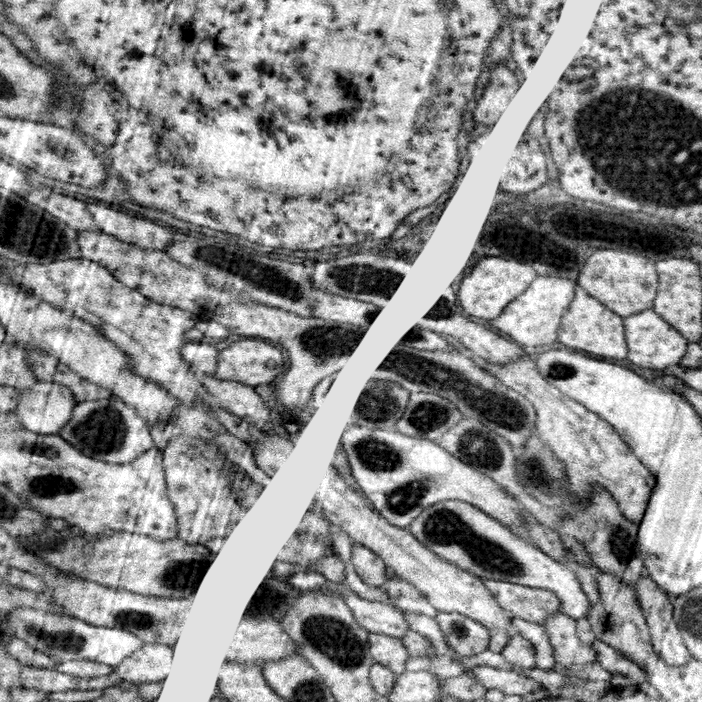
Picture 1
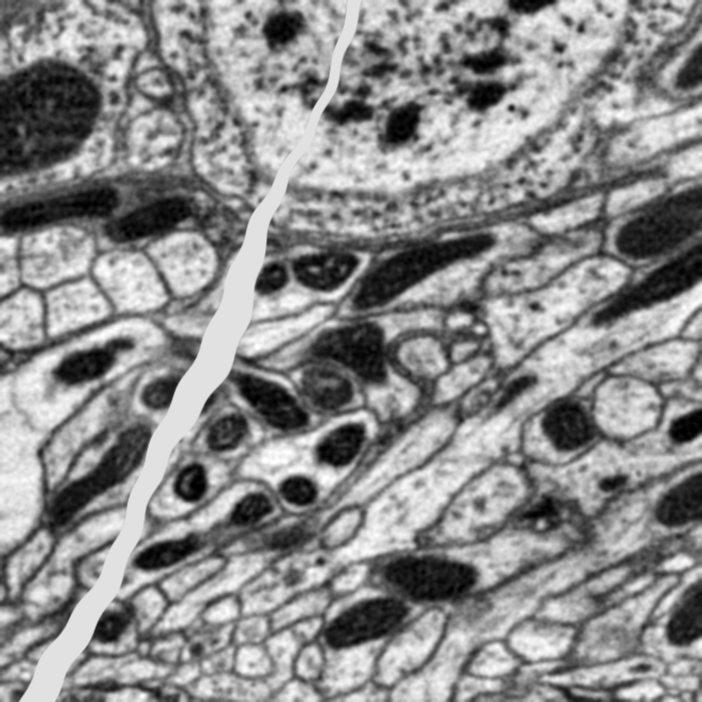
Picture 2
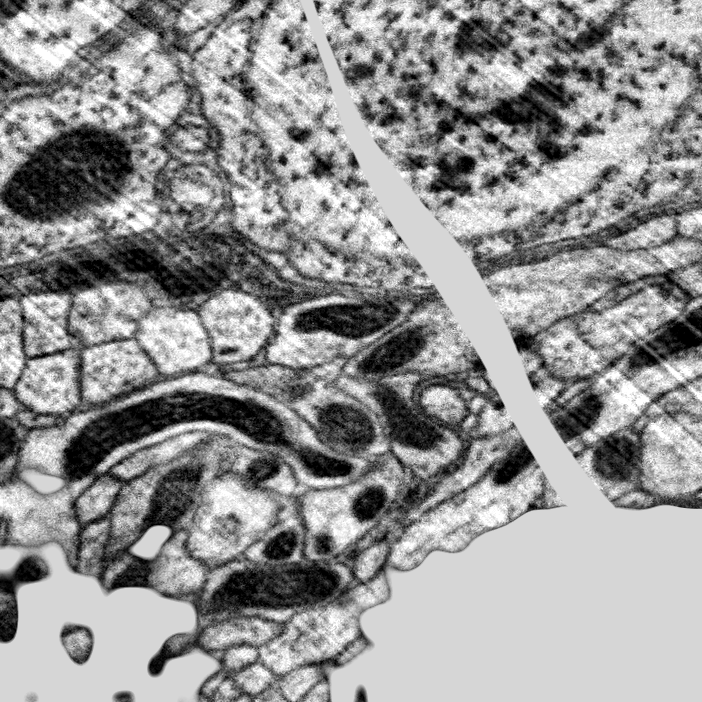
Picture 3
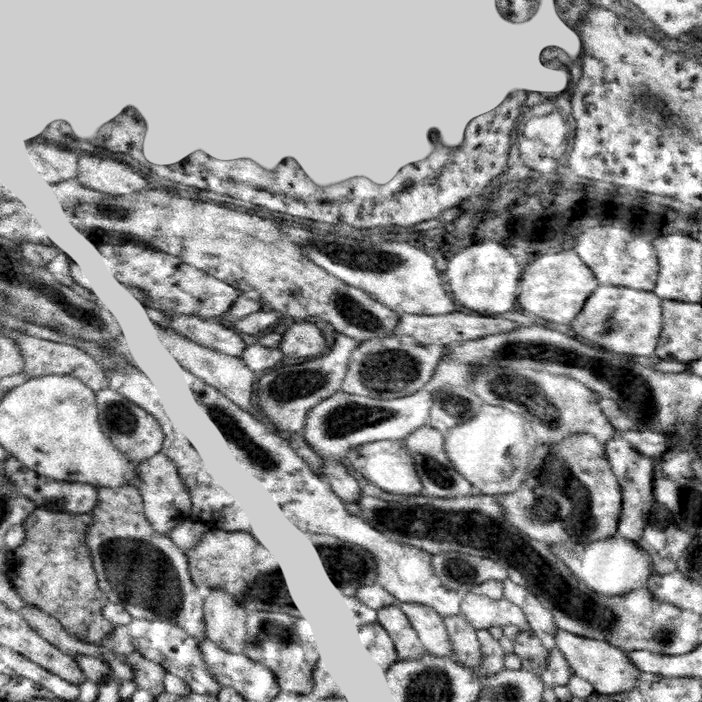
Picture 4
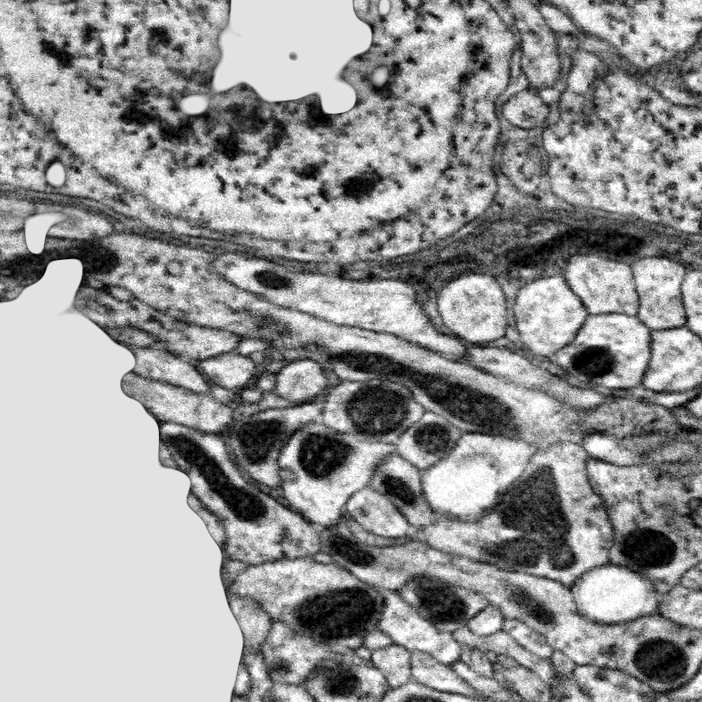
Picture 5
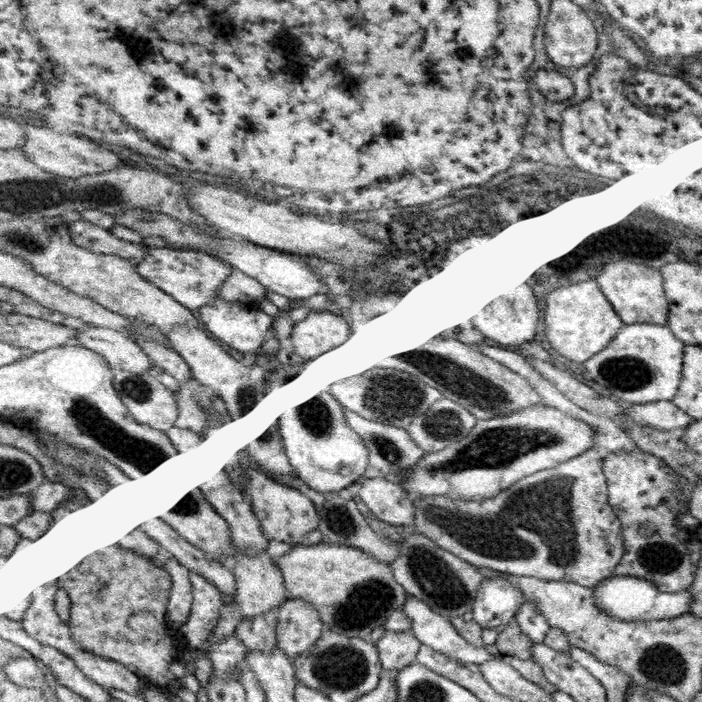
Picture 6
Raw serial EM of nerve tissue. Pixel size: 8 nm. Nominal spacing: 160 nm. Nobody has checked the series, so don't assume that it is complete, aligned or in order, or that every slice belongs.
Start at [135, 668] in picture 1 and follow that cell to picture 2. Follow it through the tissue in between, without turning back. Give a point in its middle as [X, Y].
[492, 660]

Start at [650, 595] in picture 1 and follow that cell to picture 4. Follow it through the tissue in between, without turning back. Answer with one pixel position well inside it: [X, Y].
[645, 521]

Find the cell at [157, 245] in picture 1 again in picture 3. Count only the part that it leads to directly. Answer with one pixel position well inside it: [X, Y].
[657, 232]

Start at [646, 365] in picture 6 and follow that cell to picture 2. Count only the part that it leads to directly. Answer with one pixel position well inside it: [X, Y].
[74, 306]

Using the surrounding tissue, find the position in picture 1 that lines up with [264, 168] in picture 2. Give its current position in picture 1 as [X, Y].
[394, 174]

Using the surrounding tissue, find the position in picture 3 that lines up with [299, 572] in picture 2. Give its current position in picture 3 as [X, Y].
[322, 630]

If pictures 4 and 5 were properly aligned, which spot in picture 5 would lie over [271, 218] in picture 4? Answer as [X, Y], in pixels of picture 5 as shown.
[247, 267]

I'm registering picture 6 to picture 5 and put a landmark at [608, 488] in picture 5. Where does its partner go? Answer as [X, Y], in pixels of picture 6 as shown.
[627, 501]

